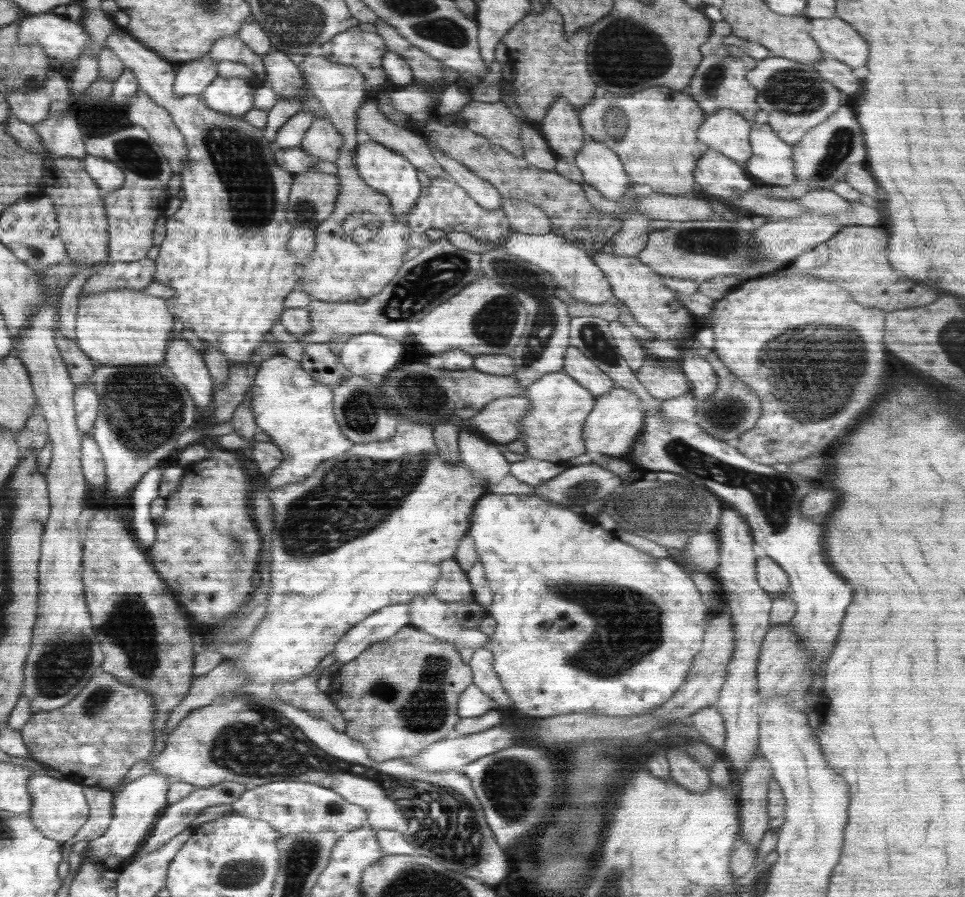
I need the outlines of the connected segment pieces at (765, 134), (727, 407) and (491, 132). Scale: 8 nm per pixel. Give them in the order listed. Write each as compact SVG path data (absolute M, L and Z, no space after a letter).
M752 122L749 134L752 154L744 169L750 176L764 184L788 186L794 184L792 148L782 140L768 123Z
M715 352L710 353L706 358L718 375L718 391L704 403L697 402L696 414L694 414L692 422L700 425L703 431L712 436L735 442L742 433L756 426L758 417L762 415L763 406L760 398L753 394L754 391L750 390L742 380L738 380Z
M472 100L456 112L456 125L478 133L490 143L498 145L510 154L522 156L520 125L523 122L510 112L504 102L485 103Z

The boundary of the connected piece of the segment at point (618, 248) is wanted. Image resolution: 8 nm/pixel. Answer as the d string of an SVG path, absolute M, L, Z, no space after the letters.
M628 212L628 216L624 218L619 233L612 238L614 249L611 254L613 256L637 257L647 243L652 218L636 212Z

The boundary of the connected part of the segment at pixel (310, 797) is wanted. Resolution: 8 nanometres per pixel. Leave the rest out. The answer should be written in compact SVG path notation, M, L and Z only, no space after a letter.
M282 780L255 787L250 786L248 790L239 795L239 800L234 802L232 806L237 814L266 821L282 835L320 832L320 830L330 829L342 836L346 832L365 826L366 817L368 817L361 807L343 800L342 796L338 795L338 792L334 792L330 788L290 780Z

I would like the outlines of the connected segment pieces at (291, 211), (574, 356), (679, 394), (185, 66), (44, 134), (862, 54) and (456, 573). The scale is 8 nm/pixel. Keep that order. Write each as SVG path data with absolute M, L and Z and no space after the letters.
M297 173L289 194L288 222L293 228L315 229L334 212L339 178L334 174Z
M574 346L566 348L563 370L570 378L574 378L580 386L586 388L586 391L589 391L595 400L610 393L615 386L615 382L610 376L602 372Z
M661 359L656 366L644 364L635 372L638 382L653 398L662 402L678 401L690 395L690 382L681 364Z
M207 55L178 65L174 79L174 96L201 94L217 76L216 63Z
M72 110L58 115L48 112L34 129L38 131L44 149L53 156L83 159L87 155L86 135Z
M838 17L811 19L810 26L809 35L824 54L853 69L866 64L866 42L845 20Z
M454 558L440 561L440 577L436 579L432 591L438 600L457 603L472 599L473 591L467 573L458 566Z

